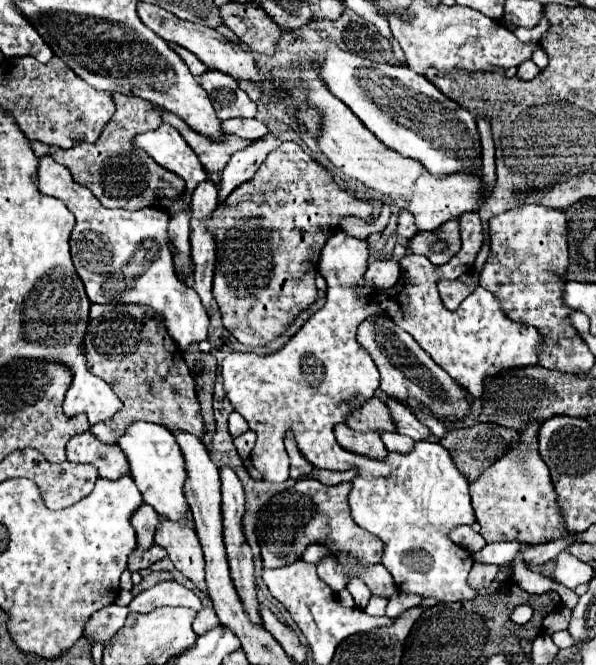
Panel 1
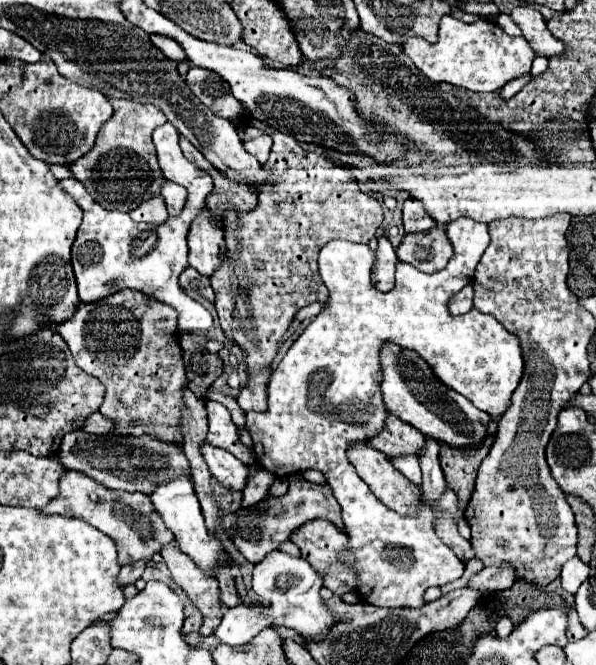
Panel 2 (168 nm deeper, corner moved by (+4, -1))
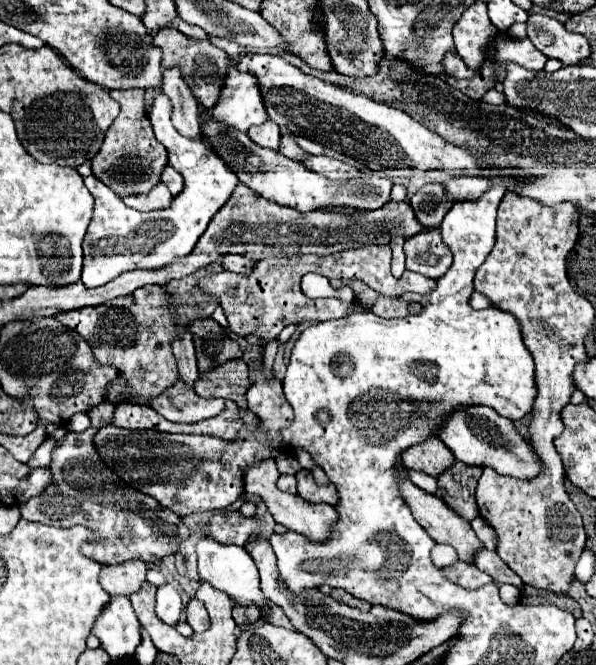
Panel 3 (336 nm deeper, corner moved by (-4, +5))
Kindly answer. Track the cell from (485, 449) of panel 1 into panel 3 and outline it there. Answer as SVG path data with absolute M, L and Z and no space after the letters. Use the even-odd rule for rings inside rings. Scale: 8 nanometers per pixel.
M454 461L454 465L448 467L438 479L438 487L444 487L444 491L448 491L448 499L444 501L468 521L478 517L478 505L474 493L480 475L482 475L482 467Z

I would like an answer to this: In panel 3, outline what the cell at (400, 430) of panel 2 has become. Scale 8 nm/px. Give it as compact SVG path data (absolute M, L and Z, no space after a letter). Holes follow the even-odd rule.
M430 435L426 441L408 447L402 453L402 463L408 469L418 469L438 477L444 469L448 469L454 463L454 455L440 439Z

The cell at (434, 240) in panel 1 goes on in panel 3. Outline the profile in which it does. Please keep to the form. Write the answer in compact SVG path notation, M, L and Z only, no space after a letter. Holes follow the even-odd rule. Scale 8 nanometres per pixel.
M424 229L420 235L408 237L404 243L406 269L424 277L438 279L452 265L452 251L442 241L440 229Z

